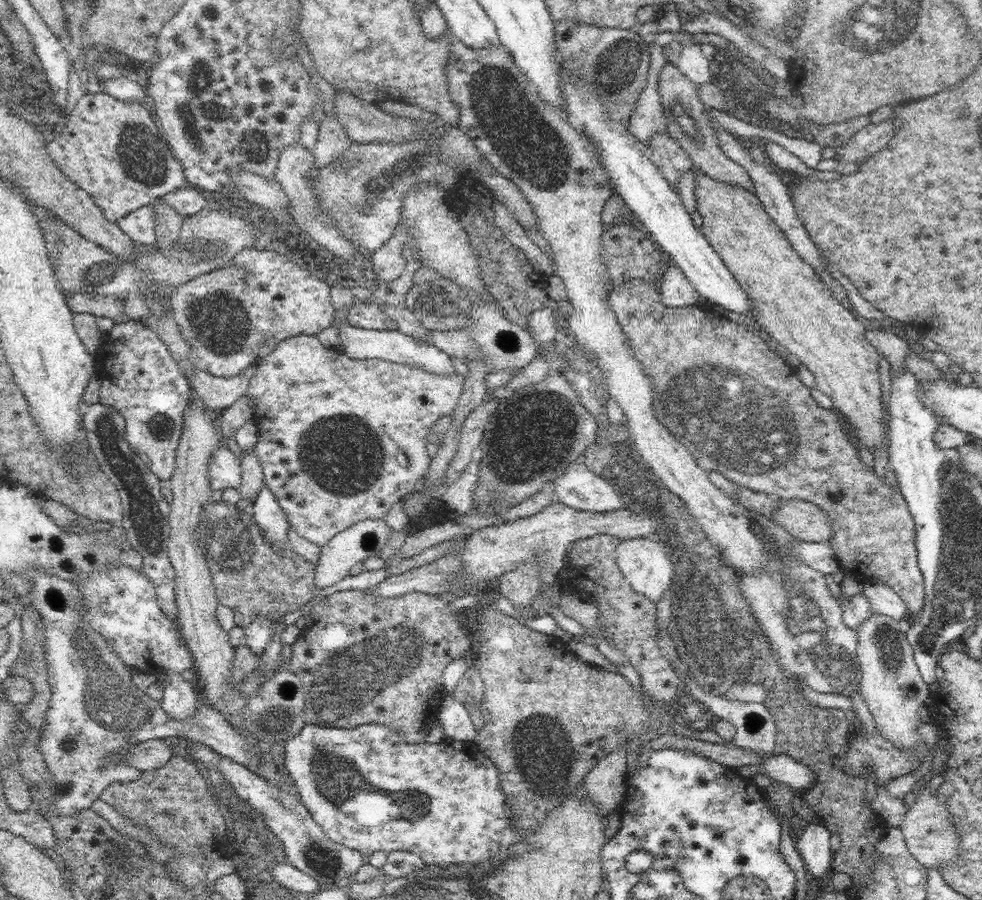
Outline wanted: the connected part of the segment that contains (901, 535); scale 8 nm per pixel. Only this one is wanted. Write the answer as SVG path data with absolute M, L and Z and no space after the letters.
M630 280L630 282L620 284L620 286L614 286L613 282L610 282L610 292L608 292L606 301L608 301L612 311L616 313L620 327L624 329L624 333L628 337L626 343L630 346L631 352L642 363L644 373L648 375L650 383L654 385L654 415L660 419L660 423L664 427L668 427L668 431L676 435L676 439L680 439L680 442L692 453L700 468L709 473L717 470L736 485L751 488L753 491L776 495L780 500L804 499L818 504L828 513L828 518L832 519L832 538L830 538L829 543L832 545L837 559L840 560L842 571L849 573L862 584L882 580L883 584L890 586L890 589L894 590L895 594L898 594L906 603L909 618L918 616L922 612L925 583L918 567L914 517L908 510L906 499L902 496L900 489L886 484L884 480L882 481L874 474L872 468L864 466L864 460L861 460L858 455L858 446L850 442L848 434L844 433L844 429L842 429L844 424L838 422L838 417L834 414L833 409L824 409L814 401L808 386L798 379L797 367L788 365L789 362L787 362L784 352L768 346L764 337L760 337L753 330L748 329L746 322L742 322L742 324L734 322L736 314L723 314L708 305L702 307L694 304L680 308L664 305L656 287L642 280Z

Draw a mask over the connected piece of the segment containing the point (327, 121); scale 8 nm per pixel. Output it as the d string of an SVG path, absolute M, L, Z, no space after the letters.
M325 115L318 125L318 139L313 146L314 166L320 168L342 157L351 142L337 117Z

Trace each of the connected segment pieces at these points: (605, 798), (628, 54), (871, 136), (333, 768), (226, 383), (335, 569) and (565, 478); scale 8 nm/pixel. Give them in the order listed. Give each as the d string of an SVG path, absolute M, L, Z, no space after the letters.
M628 744L620 745L615 751L600 759L582 784L582 792L590 797L604 817L618 811L625 797L625 779L628 776Z
M565 20L556 23L554 29L562 68L589 85L593 96L608 107L610 119L628 124L640 92L647 84L651 60L648 38L637 33L635 28L598 28Z
M881 121L866 125L850 141L837 152L836 159L844 162L860 164L869 156L877 154L892 141L897 134L894 121Z
M305 723L305 727L296 736L287 738L284 742L285 765L289 776L295 783L293 791L298 792L304 806L310 811L318 827L326 836L343 844L348 848L369 853L383 850L386 854L392 851L410 851L420 855L426 864L479 864L482 868L491 864L500 851L502 831L511 824L511 817L507 812L506 795L502 791L498 769L492 759L482 752L475 741L458 741L456 739L443 739L440 743L430 744L426 741L416 744L404 742L395 730L383 724L362 724L356 728L324 728L320 725Z
M256 365L232 378L215 377L208 371L192 369L187 374L191 390L210 411L220 411L245 396Z
M368 518L368 520L356 522L354 526L344 529L344 532L339 532L332 540L328 540L321 548L321 556L316 567L315 587L317 591L337 584L350 575L353 566L370 556L378 555L388 544L388 538L392 536L392 530L392 527L386 524L385 519Z
M572 462L560 476L556 476L549 485L554 489L558 502L576 510L588 512L608 512L623 506L622 495L612 487L610 480L594 474L584 464Z

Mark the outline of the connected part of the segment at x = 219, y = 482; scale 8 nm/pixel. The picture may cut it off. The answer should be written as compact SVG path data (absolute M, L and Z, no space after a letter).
M220 444L210 459L207 477L212 491L234 487L239 490L241 463L228 446Z

